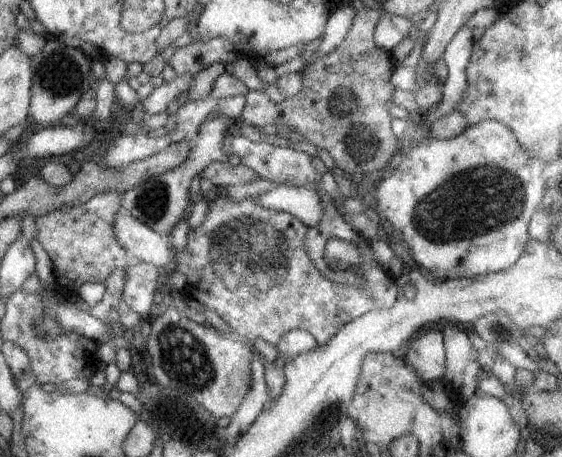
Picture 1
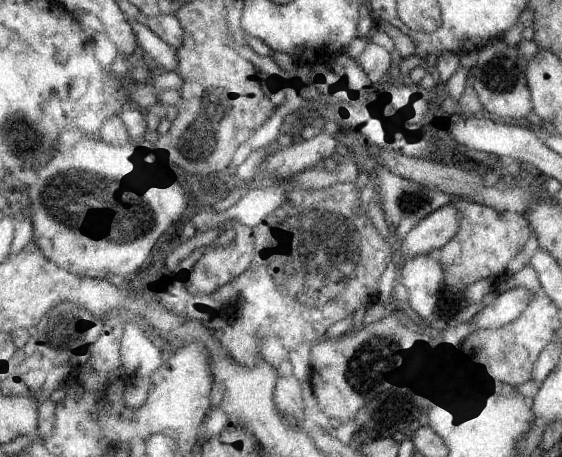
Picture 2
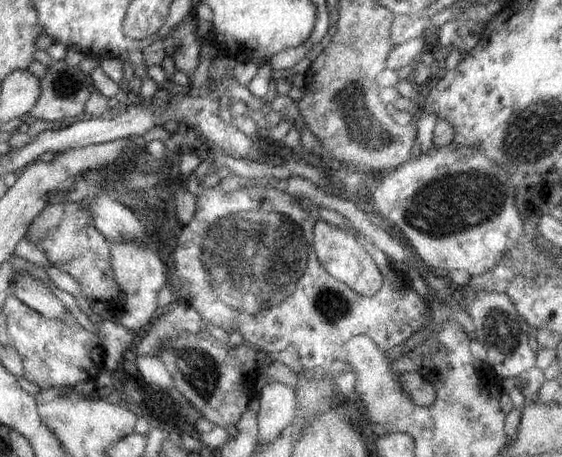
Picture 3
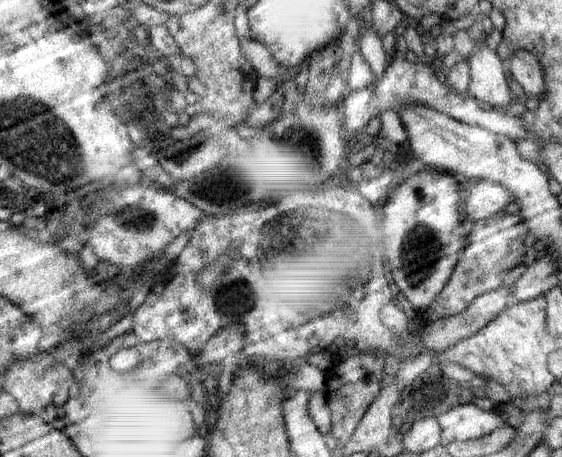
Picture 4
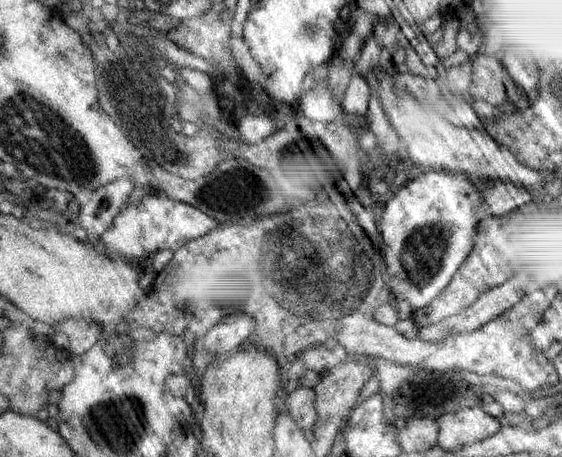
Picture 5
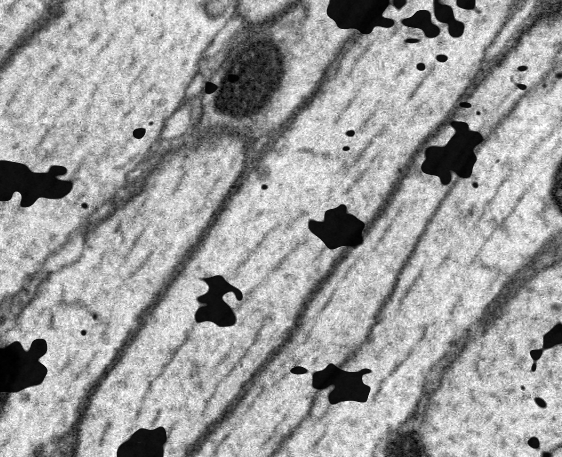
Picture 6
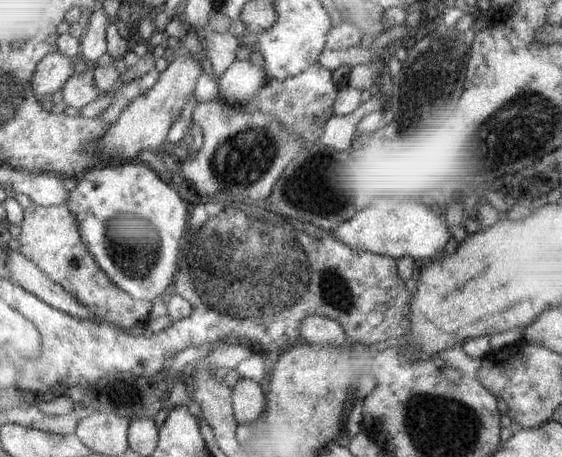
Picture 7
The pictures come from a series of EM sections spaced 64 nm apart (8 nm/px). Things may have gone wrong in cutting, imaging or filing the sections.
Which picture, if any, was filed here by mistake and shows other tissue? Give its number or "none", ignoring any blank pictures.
6

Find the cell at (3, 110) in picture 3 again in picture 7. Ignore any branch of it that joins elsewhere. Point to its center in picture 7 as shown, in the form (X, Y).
(52, 72)

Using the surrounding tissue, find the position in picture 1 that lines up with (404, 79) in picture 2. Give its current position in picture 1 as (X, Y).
(157, 79)

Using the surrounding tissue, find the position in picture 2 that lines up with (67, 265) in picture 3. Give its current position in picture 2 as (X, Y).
(489, 268)

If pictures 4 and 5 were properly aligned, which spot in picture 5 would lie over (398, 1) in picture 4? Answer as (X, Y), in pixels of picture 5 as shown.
(394, 18)

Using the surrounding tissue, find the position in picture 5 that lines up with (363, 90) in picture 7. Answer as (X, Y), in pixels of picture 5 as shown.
(207, 102)

